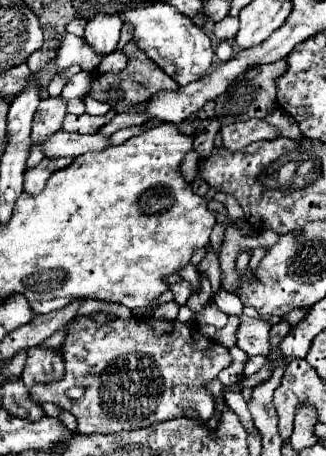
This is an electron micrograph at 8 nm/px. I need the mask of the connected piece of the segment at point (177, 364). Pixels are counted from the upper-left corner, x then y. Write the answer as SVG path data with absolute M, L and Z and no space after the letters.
M89 316L73 318L73 328L63 344L65 378L53 384L39 384L31 388L31 400L53 402L55 406L69 410L79 422L79 434L115 434L123 430L147 428L153 422L171 418L183 418L197 414L201 420L211 418L215 400L203 386L217 378L217 374L231 364L231 354L225 346L199 334L195 324L181 324L177 320L155 320L155 318L131 318L111 320L105 326L95 326Z

